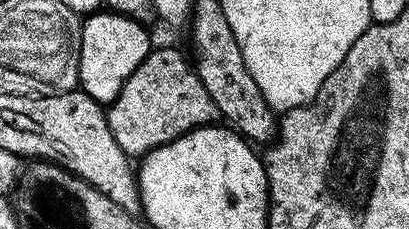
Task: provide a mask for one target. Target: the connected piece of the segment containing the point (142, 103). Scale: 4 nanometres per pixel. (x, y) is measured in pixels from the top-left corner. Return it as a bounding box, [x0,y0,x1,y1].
[107,46,220,156]

